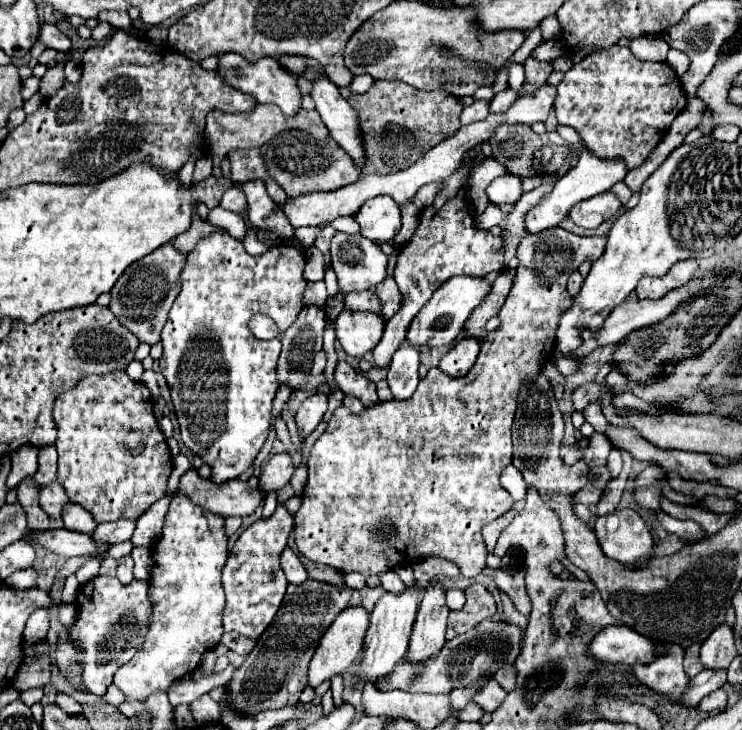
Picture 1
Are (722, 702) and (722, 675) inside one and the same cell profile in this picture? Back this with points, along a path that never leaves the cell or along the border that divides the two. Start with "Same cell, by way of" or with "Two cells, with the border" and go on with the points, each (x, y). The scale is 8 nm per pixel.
Two cells, with the border (697, 707), (699, 701), (704, 696), (707, 696), (708, 694), (710, 694), (710, 692), (713, 692), (714, 690), (719, 690), (720, 688), (722, 688)

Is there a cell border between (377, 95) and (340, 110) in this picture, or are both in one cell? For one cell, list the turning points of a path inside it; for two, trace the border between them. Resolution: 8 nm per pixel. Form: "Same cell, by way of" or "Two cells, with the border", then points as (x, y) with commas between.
Two cells, with the border (347, 99), (353, 111), (356, 111), (358, 126), (360, 127), (361, 147), (365, 151), (365, 166), (359, 167)

